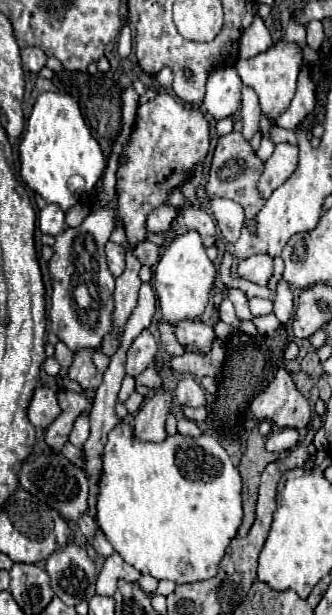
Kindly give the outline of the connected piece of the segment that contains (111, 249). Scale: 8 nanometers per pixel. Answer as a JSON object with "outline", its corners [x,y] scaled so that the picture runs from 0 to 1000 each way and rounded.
{"outline":[[[322,393],[316,400],[316,413],[322,413],[322,429],[334,446],[352,452],[370,439],[377,439],[377,403],[364,397],[346,393]]]}

